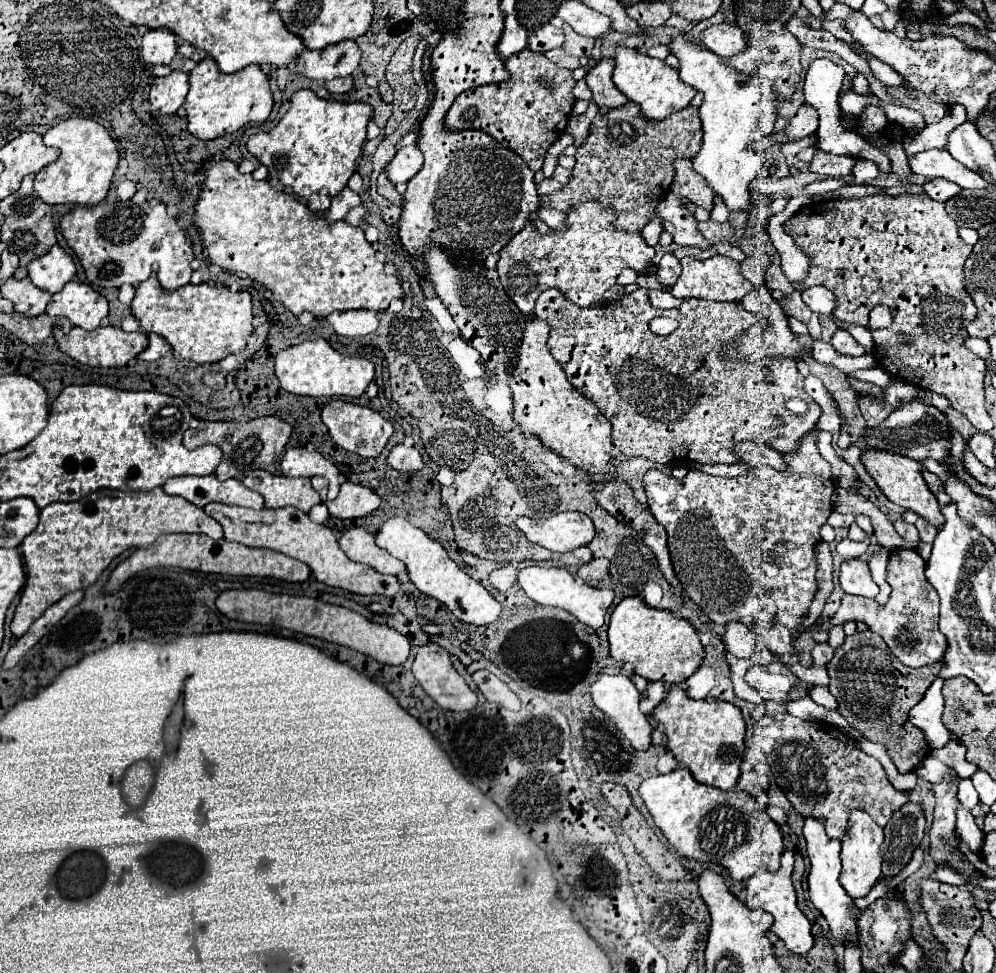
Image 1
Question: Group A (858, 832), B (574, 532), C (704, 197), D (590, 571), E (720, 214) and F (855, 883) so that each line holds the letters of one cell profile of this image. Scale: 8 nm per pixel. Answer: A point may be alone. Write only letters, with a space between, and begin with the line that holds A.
A F
B
C
D
E

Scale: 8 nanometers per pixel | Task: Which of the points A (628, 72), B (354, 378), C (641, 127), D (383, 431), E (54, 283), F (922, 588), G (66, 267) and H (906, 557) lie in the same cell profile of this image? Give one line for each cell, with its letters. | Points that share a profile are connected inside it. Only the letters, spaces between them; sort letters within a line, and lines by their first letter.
A
B
C
D
E G
F H

